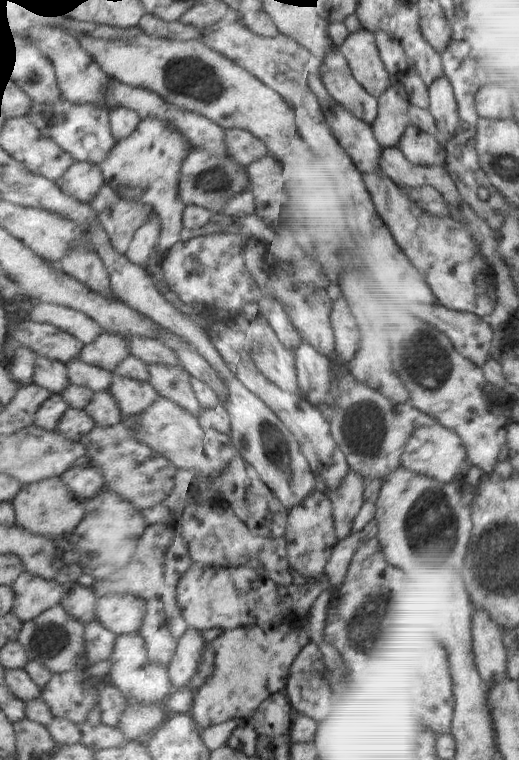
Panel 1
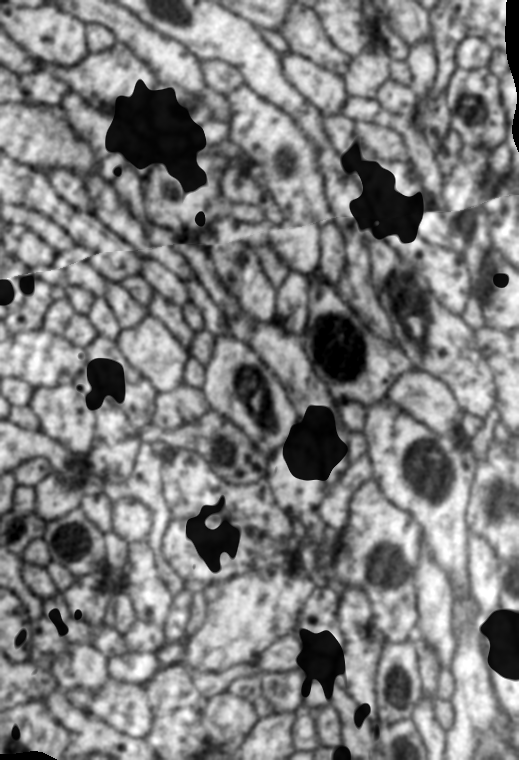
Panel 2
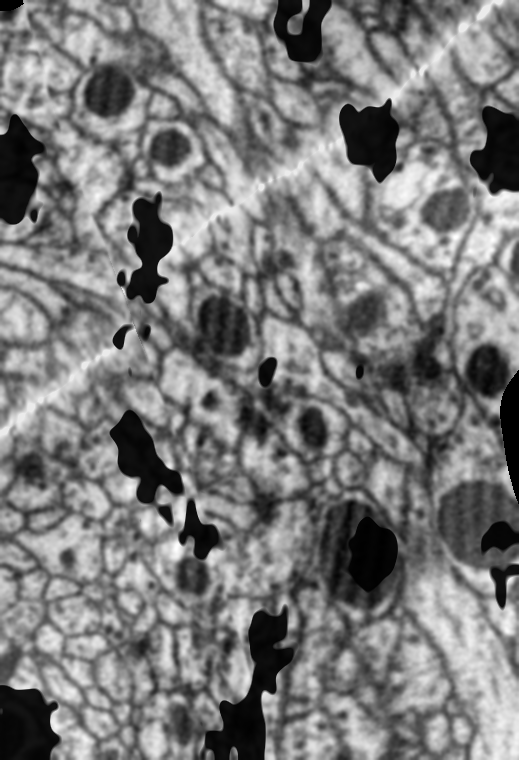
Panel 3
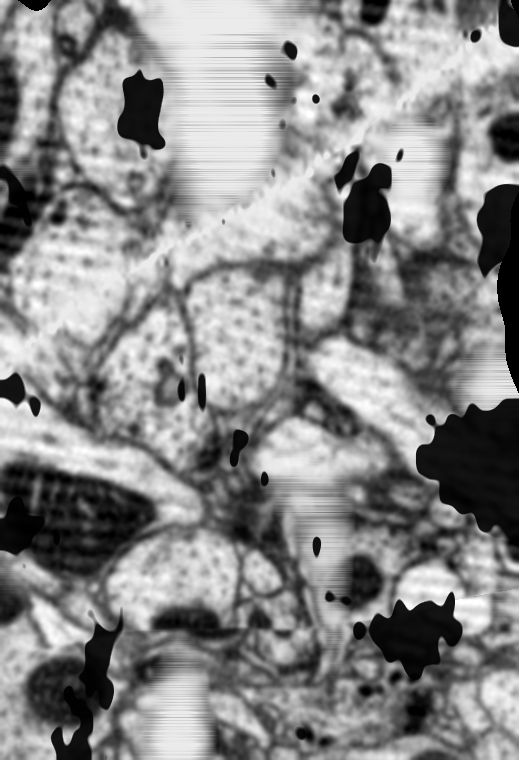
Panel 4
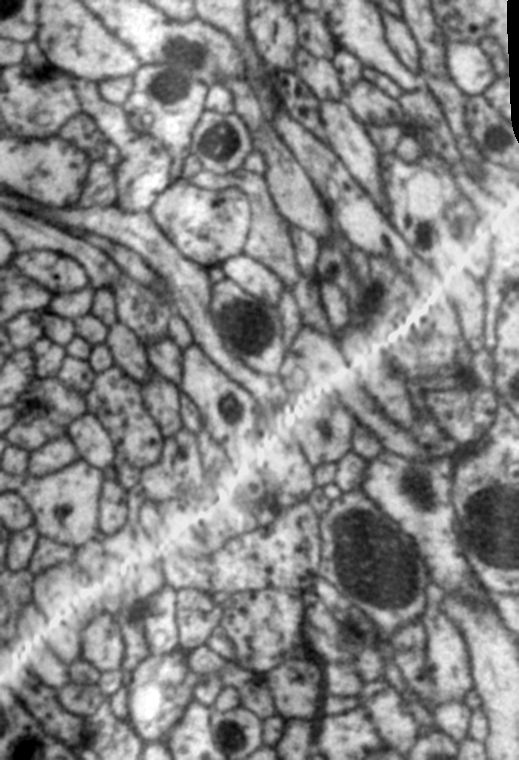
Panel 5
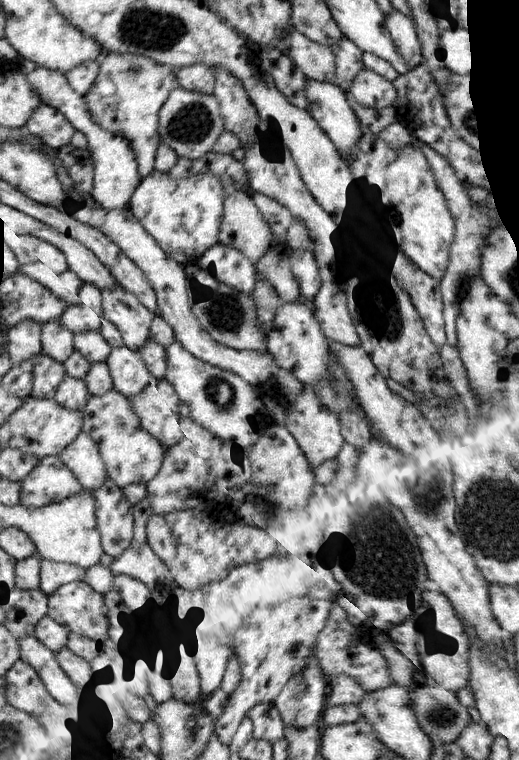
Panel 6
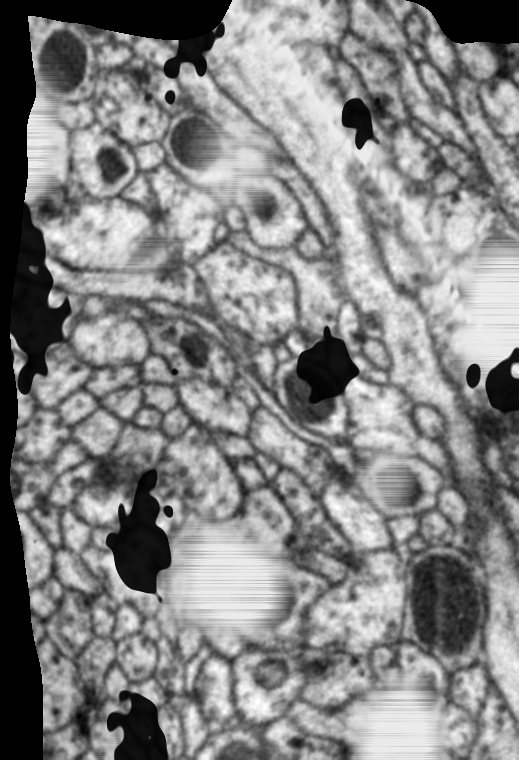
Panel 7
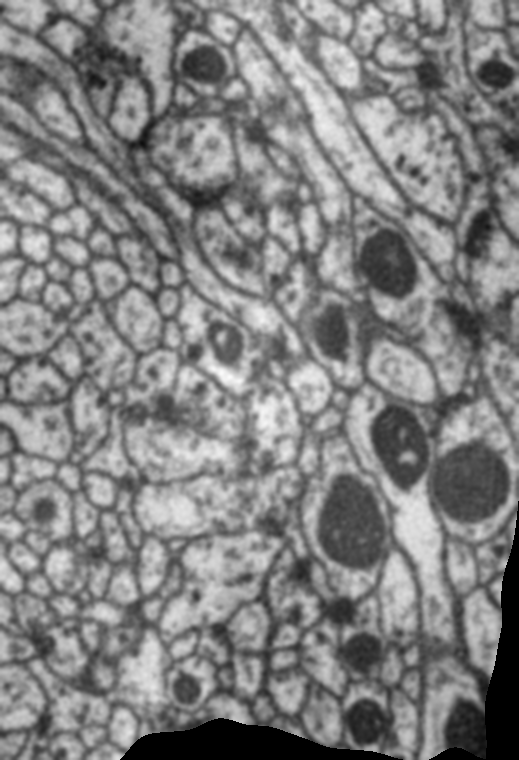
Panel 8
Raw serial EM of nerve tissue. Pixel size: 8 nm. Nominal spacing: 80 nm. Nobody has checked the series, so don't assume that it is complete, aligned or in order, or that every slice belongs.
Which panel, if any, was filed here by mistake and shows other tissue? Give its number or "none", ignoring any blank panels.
4

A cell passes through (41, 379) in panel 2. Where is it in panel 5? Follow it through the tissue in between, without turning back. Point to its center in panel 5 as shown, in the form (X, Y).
(47, 396)

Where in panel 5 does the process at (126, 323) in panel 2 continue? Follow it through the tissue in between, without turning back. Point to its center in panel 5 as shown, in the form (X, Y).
(128, 353)

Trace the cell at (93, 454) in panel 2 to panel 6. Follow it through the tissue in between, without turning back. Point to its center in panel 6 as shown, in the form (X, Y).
(115, 517)

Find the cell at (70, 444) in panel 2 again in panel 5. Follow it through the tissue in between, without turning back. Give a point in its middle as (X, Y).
(60, 453)

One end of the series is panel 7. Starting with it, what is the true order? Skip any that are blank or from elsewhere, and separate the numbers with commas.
7, 3, 5, 6, 8, 1, 2

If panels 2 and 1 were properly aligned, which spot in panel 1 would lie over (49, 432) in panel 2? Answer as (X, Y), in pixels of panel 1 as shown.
(24, 529)

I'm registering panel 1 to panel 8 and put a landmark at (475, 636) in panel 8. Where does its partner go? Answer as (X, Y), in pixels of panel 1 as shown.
(512, 729)

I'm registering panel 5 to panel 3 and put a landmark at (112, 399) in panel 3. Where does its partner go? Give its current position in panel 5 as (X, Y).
(127, 347)

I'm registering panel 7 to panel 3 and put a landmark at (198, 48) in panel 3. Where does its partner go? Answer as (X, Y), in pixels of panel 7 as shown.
(286, 99)

